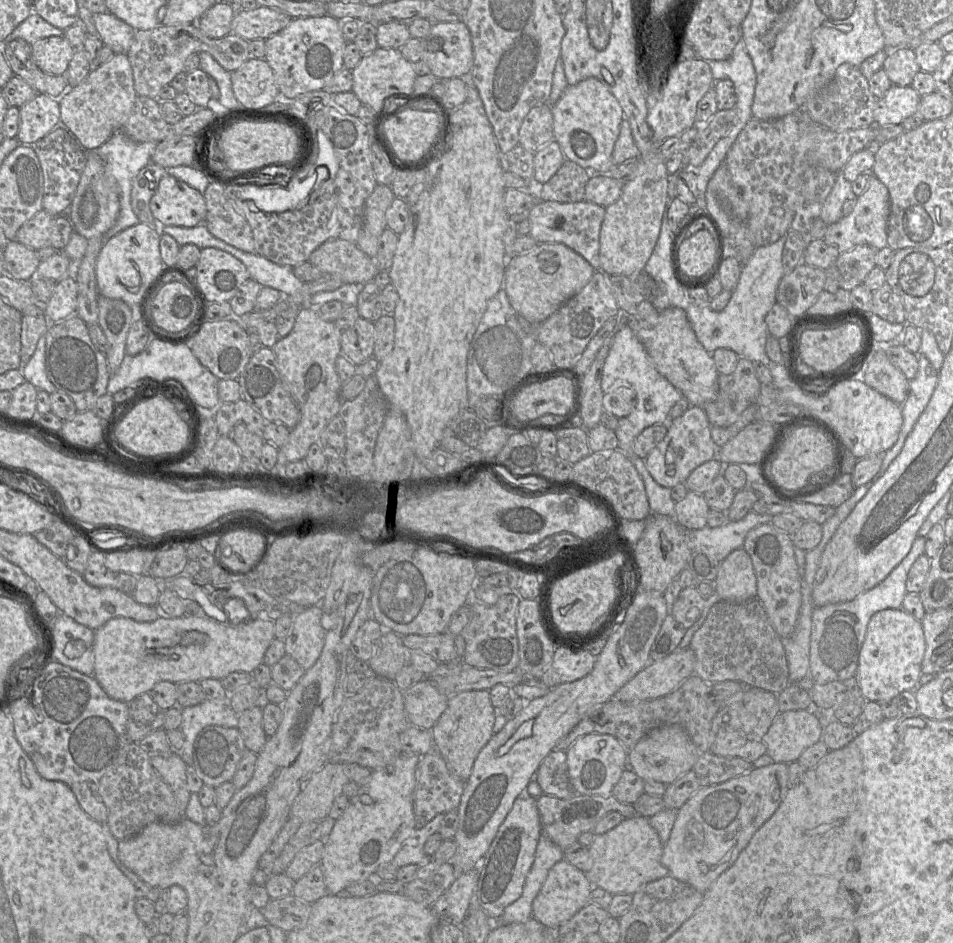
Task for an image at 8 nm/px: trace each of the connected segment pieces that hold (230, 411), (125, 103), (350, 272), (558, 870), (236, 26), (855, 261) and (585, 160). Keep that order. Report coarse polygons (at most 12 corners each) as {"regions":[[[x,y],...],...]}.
{"regions":[[[242,399],[221,403],[213,413],[219,436],[237,423],[254,433],[266,424]],[[114,54],[59,98],[84,150],[122,131],[136,98]],[[329,239],[308,261],[344,284],[366,284],[379,268],[357,244]],[[563,859],[534,898],[532,917],[559,926],[590,903],[594,886]],[[259,6],[236,12],[231,33],[246,40],[267,39],[291,17]],[[857,245],[825,270],[841,289],[862,285],[876,267],[877,251]],[[601,81],[568,85],[554,140],[590,178],[614,166],[623,110]]]}

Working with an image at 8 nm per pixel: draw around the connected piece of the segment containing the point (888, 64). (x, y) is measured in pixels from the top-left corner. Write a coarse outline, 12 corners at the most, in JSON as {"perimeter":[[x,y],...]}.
{"perimeter":[[911,48],[889,51],[882,69],[892,85],[910,86],[920,71]]}

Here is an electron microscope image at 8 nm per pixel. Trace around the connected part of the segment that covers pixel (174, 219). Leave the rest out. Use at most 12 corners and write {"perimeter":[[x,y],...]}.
{"perimeter":[[168,173],[150,209],[164,226],[193,227],[204,195]]}

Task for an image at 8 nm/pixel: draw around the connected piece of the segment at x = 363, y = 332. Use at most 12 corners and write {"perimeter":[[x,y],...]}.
{"perimeter":[[359,318],[341,333],[341,355],[355,365],[373,356],[374,323]]}

